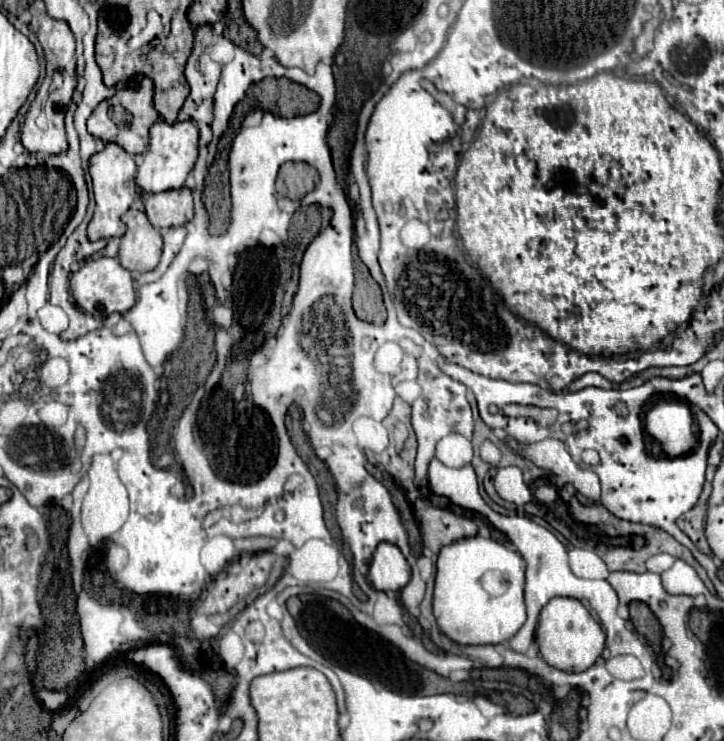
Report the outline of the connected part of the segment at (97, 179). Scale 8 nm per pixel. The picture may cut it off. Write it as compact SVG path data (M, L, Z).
M106 143L104 151L96 153L90 159L90 177L92 177L92 191L96 199L96 209L94 217L88 223L88 239L98 241L98 239L112 239L112 237L122 237L126 225L122 223L122 215L128 211L136 197L136 163L132 155L128 155L120 145L116 143Z

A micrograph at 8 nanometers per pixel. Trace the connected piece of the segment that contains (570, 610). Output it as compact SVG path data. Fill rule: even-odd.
M554 597L542 609L538 627L536 627L536 643L542 659L566 673L580 673L592 667L604 651L604 631L590 615L590 611L578 599L570 597Z

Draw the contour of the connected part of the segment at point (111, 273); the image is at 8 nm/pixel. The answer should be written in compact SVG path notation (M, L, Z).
M96 257L90 259L84 267L80 267L72 279L70 279L72 297L78 307L92 313L96 319L106 319L110 313L124 313L134 305L134 287L132 287L132 275L128 269L124 269L118 259L110 257Z

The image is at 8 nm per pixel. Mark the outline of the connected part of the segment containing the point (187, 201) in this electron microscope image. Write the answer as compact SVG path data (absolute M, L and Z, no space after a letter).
M182 187L146 197L146 215L156 229L186 225L194 215L192 191Z

